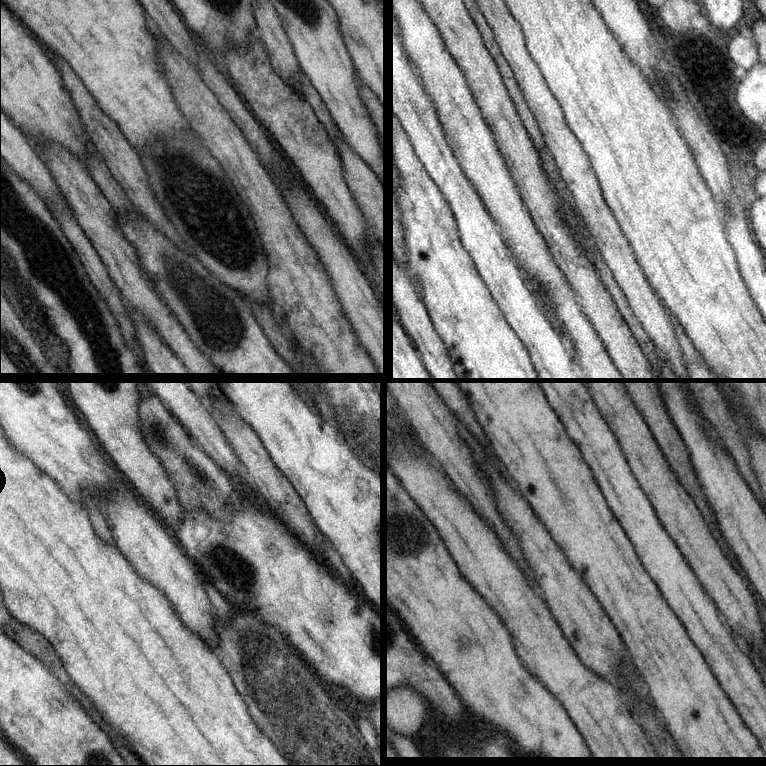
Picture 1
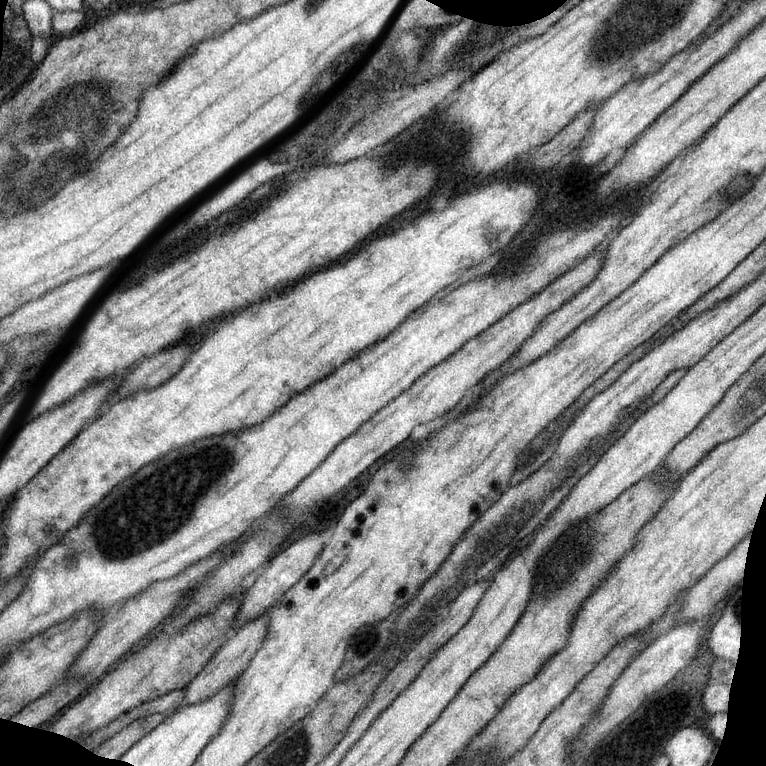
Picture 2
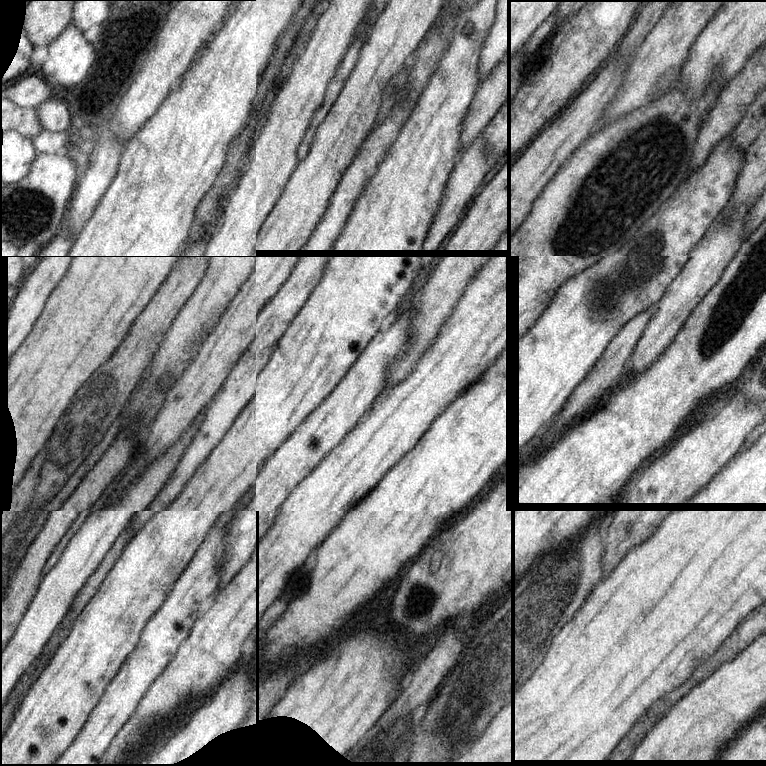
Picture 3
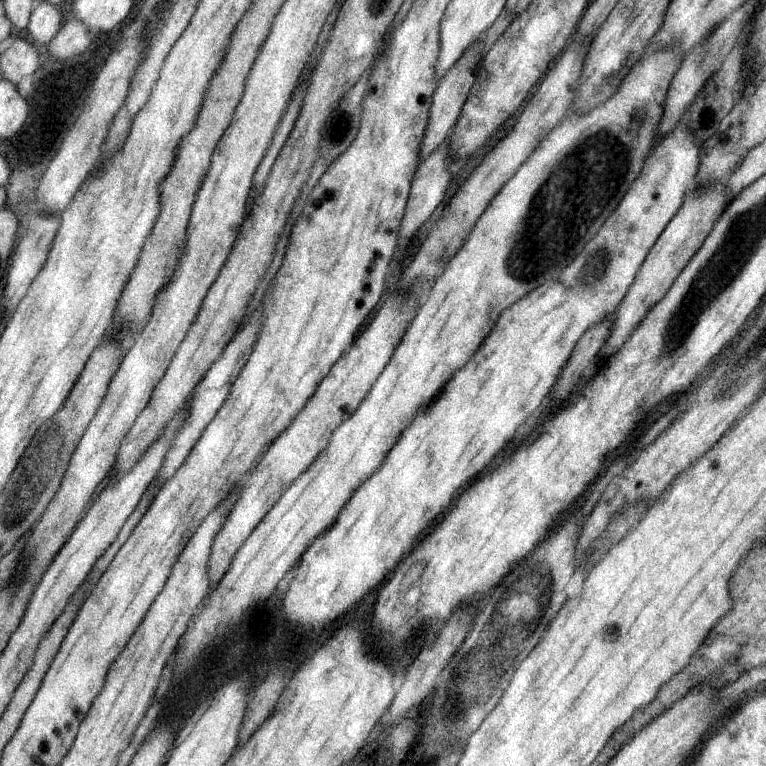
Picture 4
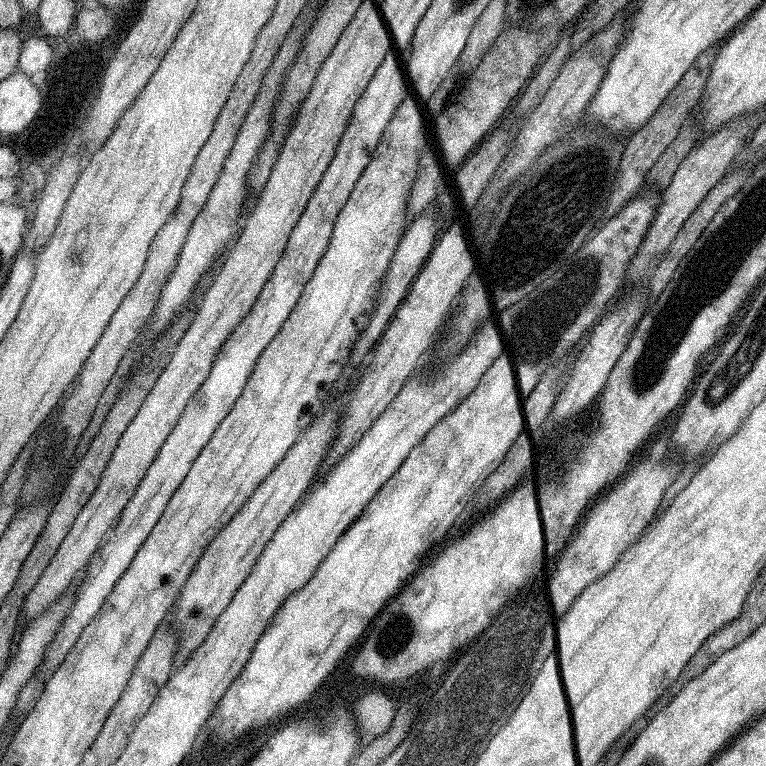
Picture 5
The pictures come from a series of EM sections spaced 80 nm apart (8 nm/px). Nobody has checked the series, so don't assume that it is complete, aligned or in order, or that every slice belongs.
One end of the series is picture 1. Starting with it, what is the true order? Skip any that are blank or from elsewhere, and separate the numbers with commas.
1, 5, 3, 4, 2

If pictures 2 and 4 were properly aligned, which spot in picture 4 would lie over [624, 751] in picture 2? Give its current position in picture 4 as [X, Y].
[63, 96]

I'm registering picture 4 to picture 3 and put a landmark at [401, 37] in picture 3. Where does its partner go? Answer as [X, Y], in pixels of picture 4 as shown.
[343, 74]

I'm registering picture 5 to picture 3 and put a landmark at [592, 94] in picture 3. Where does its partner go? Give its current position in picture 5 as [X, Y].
[514, 118]

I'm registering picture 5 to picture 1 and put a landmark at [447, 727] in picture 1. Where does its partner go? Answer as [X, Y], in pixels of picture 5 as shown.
[329, 734]

